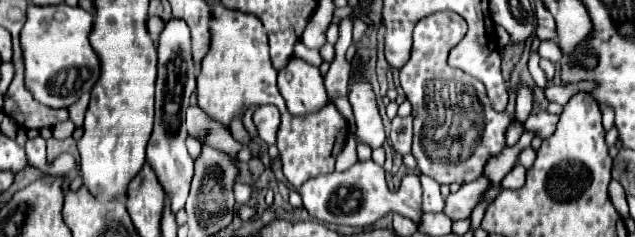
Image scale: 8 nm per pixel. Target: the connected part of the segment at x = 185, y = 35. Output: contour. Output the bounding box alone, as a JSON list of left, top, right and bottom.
[147,18,195,214]

